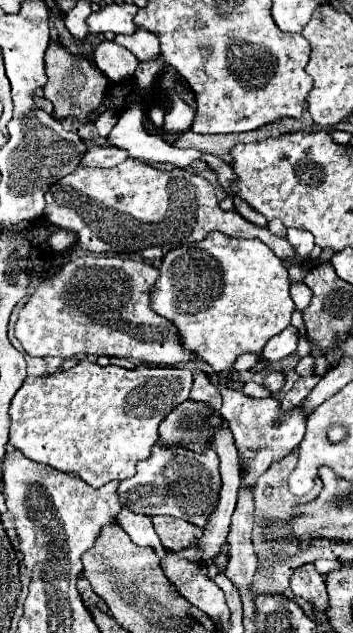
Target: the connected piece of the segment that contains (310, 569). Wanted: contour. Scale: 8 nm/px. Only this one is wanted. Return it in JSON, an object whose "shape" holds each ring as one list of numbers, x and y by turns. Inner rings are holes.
{"shape":[[305,563,293,573,291,589,293,589,295,595,299,595,299,597,307,599,309,603,313,603,319,611,327,611,329,599,327,599,327,591,325,591,325,581,315,571,313,563]]}

